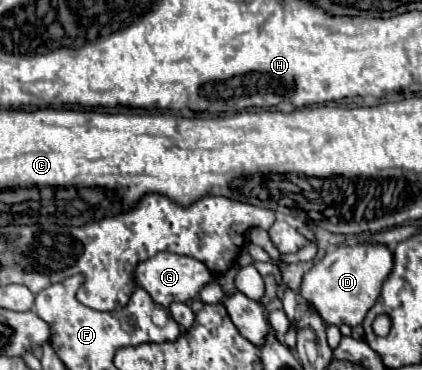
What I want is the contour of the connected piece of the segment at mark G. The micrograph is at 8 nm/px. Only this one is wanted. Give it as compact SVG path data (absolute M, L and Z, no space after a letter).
M159 252L153 258L149 258L147 262L141 262L137 266L135 280L137 280L137 286L145 288L151 294L151 298L155 298L155 302L159 302L163 308L169 308L169 304L173 304L173 302L193 300L201 292L201 288L213 280L213 274L197 258L181 256L181 254L173 254L173 252Z

